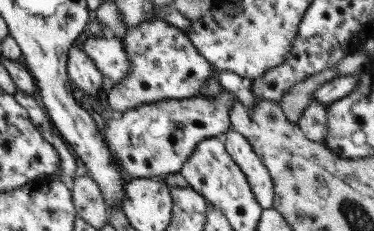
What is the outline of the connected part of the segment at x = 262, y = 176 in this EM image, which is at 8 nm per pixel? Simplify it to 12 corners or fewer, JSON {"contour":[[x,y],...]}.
{"contour":[[234,127],[223,139],[261,207],[273,208],[276,185],[252,143]]}

